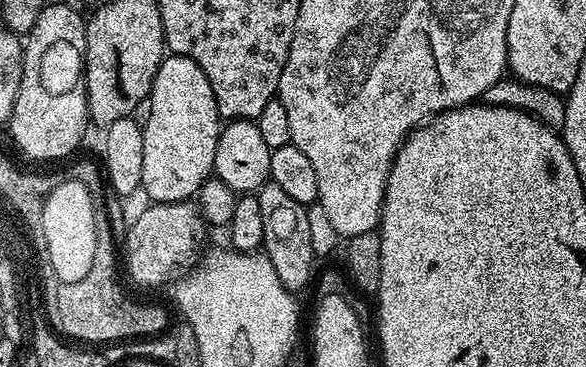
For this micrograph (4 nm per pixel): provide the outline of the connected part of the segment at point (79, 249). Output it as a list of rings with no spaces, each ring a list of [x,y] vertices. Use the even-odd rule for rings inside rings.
[[[59,180],[56,187],[49,192],[43,201],[43,228],[45,244],[48,246],[49,261],[53,264],[53,272],[59,282],[76,282],[93,268],[93,252],[97,252],[97,224],[91,193],[85,189],[85,184],[78,180]]]

